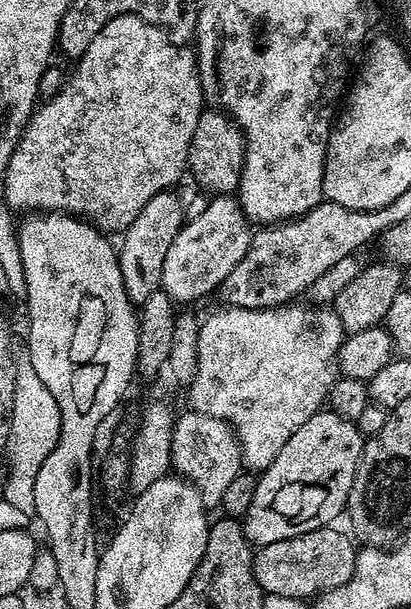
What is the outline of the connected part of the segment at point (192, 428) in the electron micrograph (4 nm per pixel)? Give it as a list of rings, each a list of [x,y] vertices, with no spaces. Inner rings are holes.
[[[193,410],[182,413],[179,411],[174,417],[174,428],[171,430],[170,468],[197,490],[206,510],[217,509],[224,490],[231,485],[234,478],[244,472],[242,448],[238,445],[238,436],[235,435],[233,428],[220,418],[212,418],[208,414]]]

